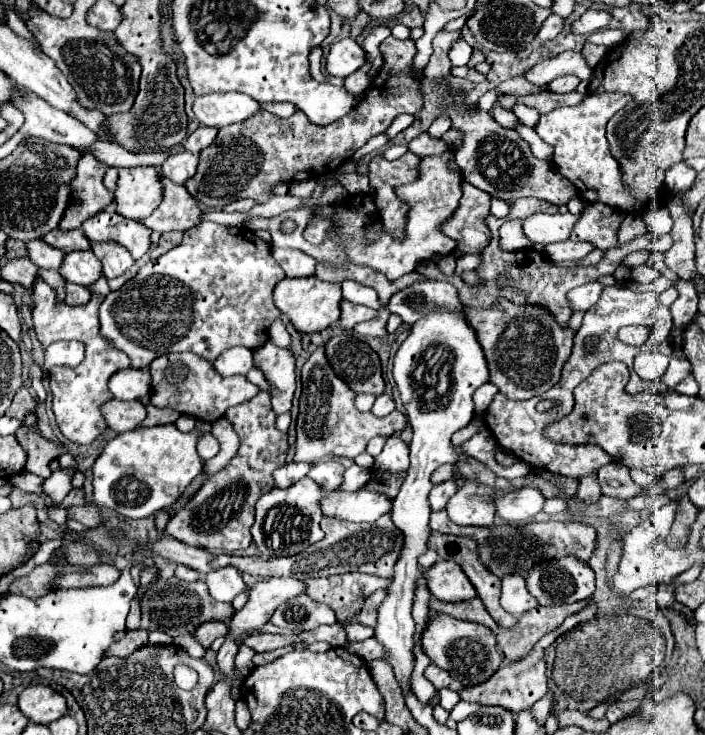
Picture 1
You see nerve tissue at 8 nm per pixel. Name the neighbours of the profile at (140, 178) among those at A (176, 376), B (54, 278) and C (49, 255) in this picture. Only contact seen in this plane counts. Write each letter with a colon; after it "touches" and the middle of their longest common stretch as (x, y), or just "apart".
A: apart
B: apart
C: apart

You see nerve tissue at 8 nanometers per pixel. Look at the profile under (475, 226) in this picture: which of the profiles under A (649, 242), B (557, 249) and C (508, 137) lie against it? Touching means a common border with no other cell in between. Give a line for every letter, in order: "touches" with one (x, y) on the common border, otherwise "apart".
A: touches (490, 233)
B: apart
C: touches (479, 188)

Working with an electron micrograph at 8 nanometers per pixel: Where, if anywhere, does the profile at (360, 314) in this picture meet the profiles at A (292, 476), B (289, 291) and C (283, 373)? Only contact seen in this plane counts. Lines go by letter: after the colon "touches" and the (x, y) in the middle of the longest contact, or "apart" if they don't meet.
A: apart
B: touches (339, 312)
C: apart

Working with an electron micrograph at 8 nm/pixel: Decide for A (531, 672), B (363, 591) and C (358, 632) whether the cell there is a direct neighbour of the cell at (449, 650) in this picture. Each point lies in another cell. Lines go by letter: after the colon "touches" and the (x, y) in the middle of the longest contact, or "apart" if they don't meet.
A: touches (486, 680)
B: apart
C: apart

